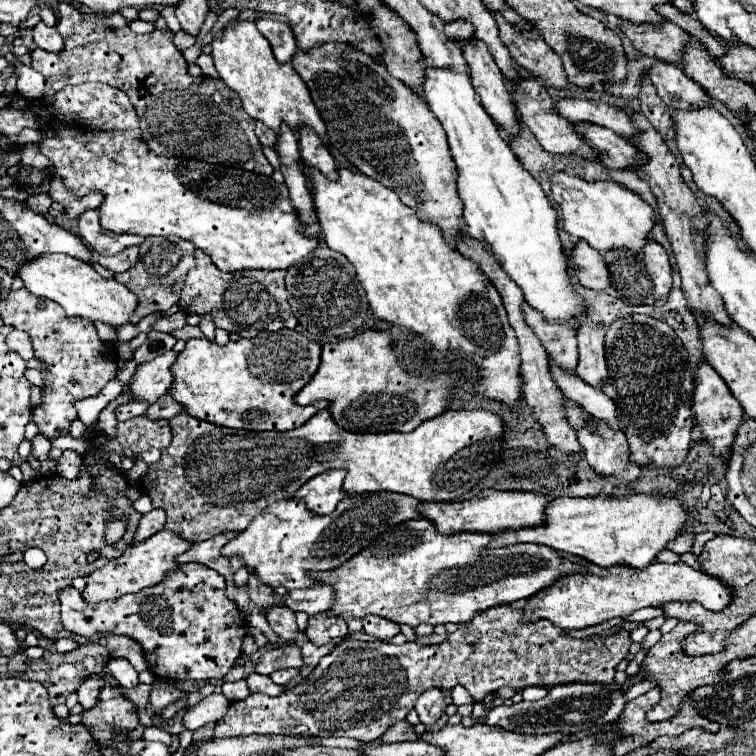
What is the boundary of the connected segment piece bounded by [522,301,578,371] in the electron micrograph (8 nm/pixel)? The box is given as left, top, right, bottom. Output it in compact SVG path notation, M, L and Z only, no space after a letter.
M526 301L522 303L524 319L534 329L542 345L546 347L550 359L564 365L564 369L576 369L578 365L578 343L576 343L576 329L570 323L550 323L536 309L532 309Z

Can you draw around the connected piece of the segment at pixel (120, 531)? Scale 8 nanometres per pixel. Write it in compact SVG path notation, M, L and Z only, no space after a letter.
M112 519L112 521L108 523L108 527L106 527L106 541L108 541L108 543L118 541L118 539L124 535L124 531L126 531L124 519Z

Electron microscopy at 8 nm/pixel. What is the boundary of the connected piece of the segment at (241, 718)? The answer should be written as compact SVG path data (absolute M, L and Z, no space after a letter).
M500 605L500 635L476 637L474 643L460 641L460 629L452 635L454 643L448 639L438 645L392 645L386 641L356 641L346 639L338 643L332 653L320 659L314 671L296 687L288 689L278 697L268 697L262 693L252 693L242 701L234 701L228 707L228 713L216 723L214 739L250 735L250 733L312 733L314 737L354 737L360 741L380 739L396 721L402 721L406 713L414 707L418 695L428 687L452 689L456 683L464 685L474 701L482 701L490 691L498 691L508 685L512 689L524 689L530 685L556 687L562 683L614 683L616 665L630 653L630 633L618 631L606 637L588 637L576 639L566 635L560 627L552 625L548 619L538 619L534 623L524 623L524 611L512 609L510 605Z

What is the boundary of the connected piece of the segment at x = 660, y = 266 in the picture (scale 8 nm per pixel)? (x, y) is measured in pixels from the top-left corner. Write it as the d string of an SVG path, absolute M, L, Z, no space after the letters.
M646 241L640 253L632 253L630 249L610 249L604 251L604 261L610 271L612 279L612 289L620 299L624 299L630 305L652 305L652 307L662 307L668 299L670 287L672 287L672 267L668 253L662 245L656 241Z

